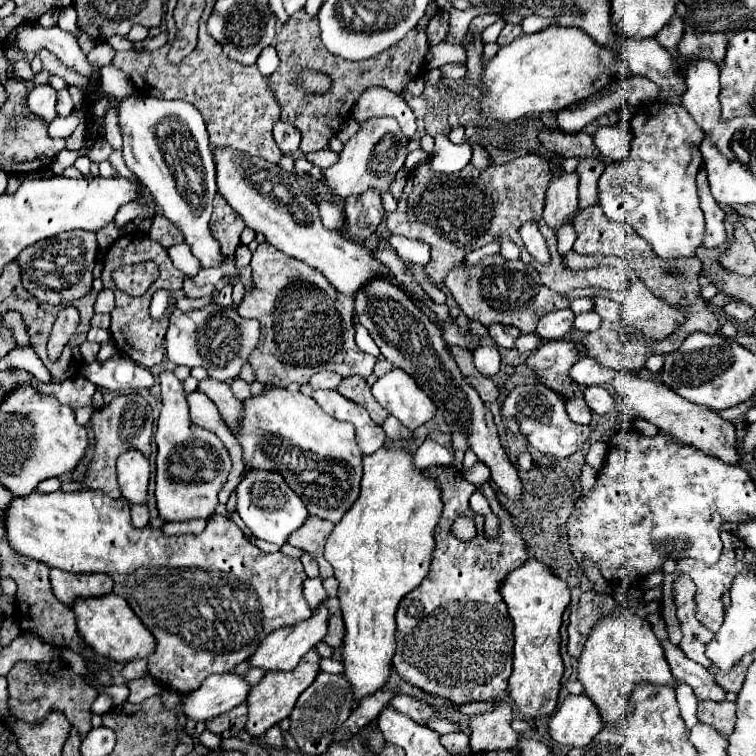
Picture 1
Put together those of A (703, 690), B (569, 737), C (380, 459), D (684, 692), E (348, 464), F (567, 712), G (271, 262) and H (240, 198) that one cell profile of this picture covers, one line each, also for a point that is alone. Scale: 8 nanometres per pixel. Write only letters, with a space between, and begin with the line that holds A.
A
B F
C
D
E
G
H

